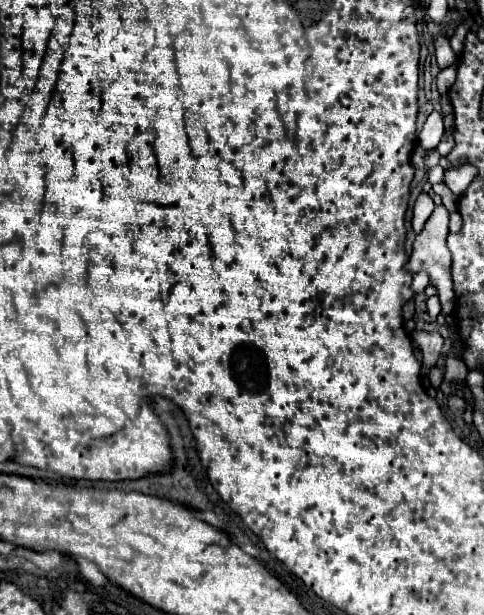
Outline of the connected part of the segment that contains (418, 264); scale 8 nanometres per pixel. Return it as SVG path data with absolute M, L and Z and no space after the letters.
M438 204L436 210L432 212L432 216L428 218L424 230L416 236L414 240L414 250L412 250L412 256L406 264L406 268L410 272L420 272L420 270L426 270L430 274L430 284L436 286L438 290L438 298L440 298L440 304L442 304L442 314L444 316L449 315L454 309L454 290L452 274L450 274L450 268L452 268L452 260L450 260L450 250L446 246L446 236L448 236L448 210Z

